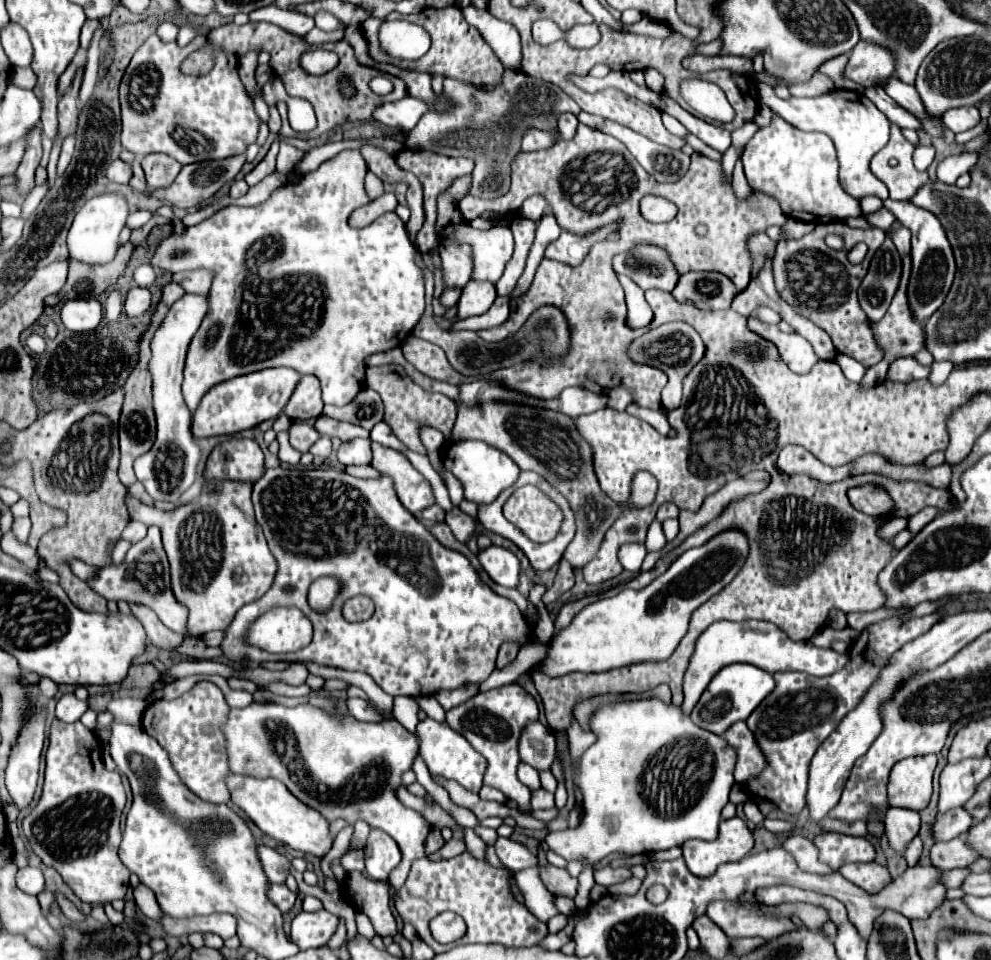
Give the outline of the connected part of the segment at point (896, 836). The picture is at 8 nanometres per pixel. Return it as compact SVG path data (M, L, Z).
M891 807L885 815L885 835L889 839L889 845L899 855L905 855L905 849L919 833L919 827L921 827L921 819L917 811Z

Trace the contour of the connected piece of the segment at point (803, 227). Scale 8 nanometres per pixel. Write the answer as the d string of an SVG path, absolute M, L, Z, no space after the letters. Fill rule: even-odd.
M789 219L785 225L783 225L783 231L787 233L787 239L799 239L803 237L805 233L813 231L815 225L811 223L803 223L803 221L795 221L795 219Z

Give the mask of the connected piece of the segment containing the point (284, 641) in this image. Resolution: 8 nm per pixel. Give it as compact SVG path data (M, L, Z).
M275 607L251 623L245 633L245 643L269 653L287 653L305 647L311 637L311 621L301 609Z

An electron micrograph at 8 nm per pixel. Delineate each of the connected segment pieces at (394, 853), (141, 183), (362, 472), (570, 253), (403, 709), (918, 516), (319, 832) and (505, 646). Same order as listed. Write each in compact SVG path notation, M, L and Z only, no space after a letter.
M371 829L365 845L365 871L371 879L387 879L389 873L401 863L399 847L387 833Z
M133 161L131 167L133 167L133 177L131 177L129 185L135 187L135 189L139 189L139 191L145 191L145 174L140 163Z
M347 467L345 473L353 475L353 477L363 477L363 479L373 479L379 477L379 473L373 467Z
M609 227L603 231L595 231L593 235L587 235L587 237L577 237L573 233L563 231L557 241L549 243L549 247L545 249L545 257L567 263L567 265L579 265L589 253L591 245L607 235L609 235Z
M397 697L395 703L393 703L393 717L407 729L415 735L415 729L417 729L417 703L413 697Z
M921 509L919 513L915 513L915 515L909 519L909 525L907 525L907 527L909 527L909 529L913 531L913 535L915 535L915 533L919 533L937 513L939 513L939 509Z
M229 773L227 779L227 789L231 793L231 801L241 807L247 817L269 837L273 837L279 843L285 843L297 851L323 857L331 849L331 835L329 835L329 823L311 807L303 805L299 799L295 799L289 789L277 779L257 779L251 775L235 775Z
M507 641L500 646L497 656L497 667L505 667L507 663L511 663L515 659L521 649L521 645L517 645L517 641Z

